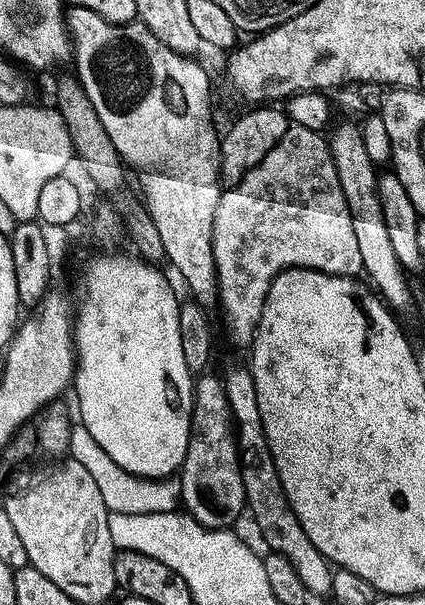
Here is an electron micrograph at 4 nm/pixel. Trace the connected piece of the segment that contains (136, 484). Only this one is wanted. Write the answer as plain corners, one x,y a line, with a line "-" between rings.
76,424
73,428
73,440
70,451
71,461
82,464
94,484
98,484
98,492
102,492
102,500
106,504
109,514
121,514
122,516
162,516
174,514
182,506
182,488
179,477
171,478
139,478
126,468
114,464
110,456
106,456
106,448
90,436
90,432
82,424

